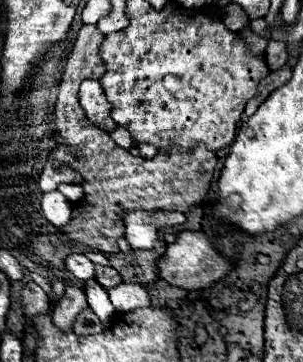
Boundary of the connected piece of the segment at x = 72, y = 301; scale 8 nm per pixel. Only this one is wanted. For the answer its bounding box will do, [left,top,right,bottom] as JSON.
[51,285,87,333]

